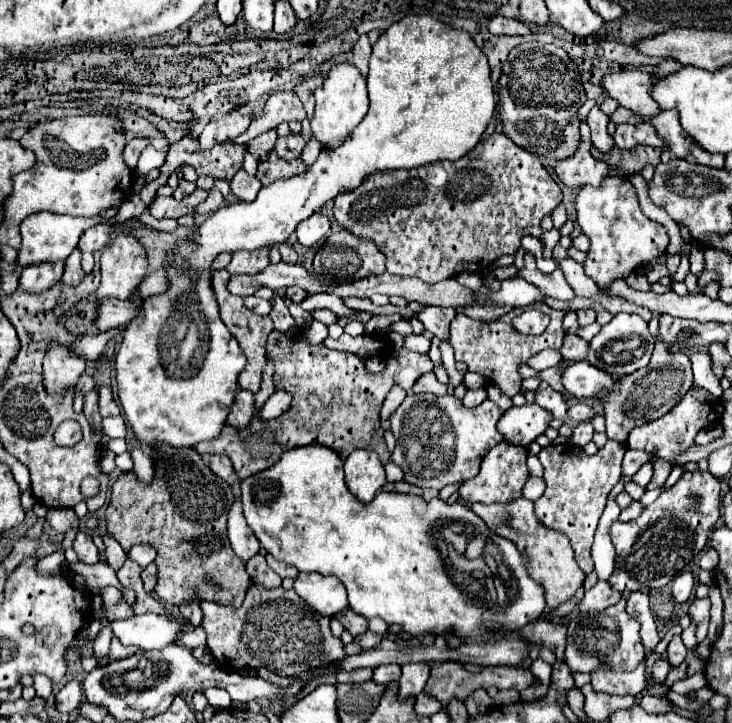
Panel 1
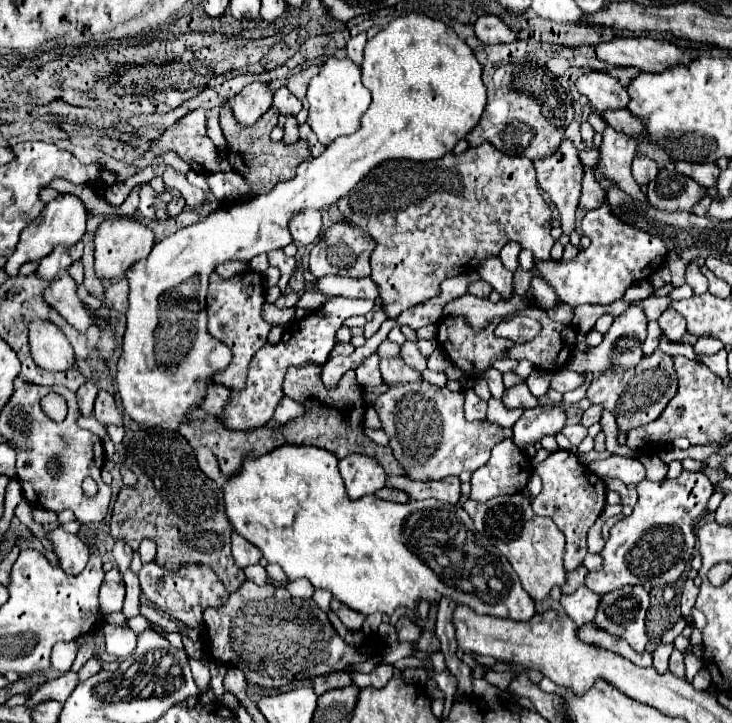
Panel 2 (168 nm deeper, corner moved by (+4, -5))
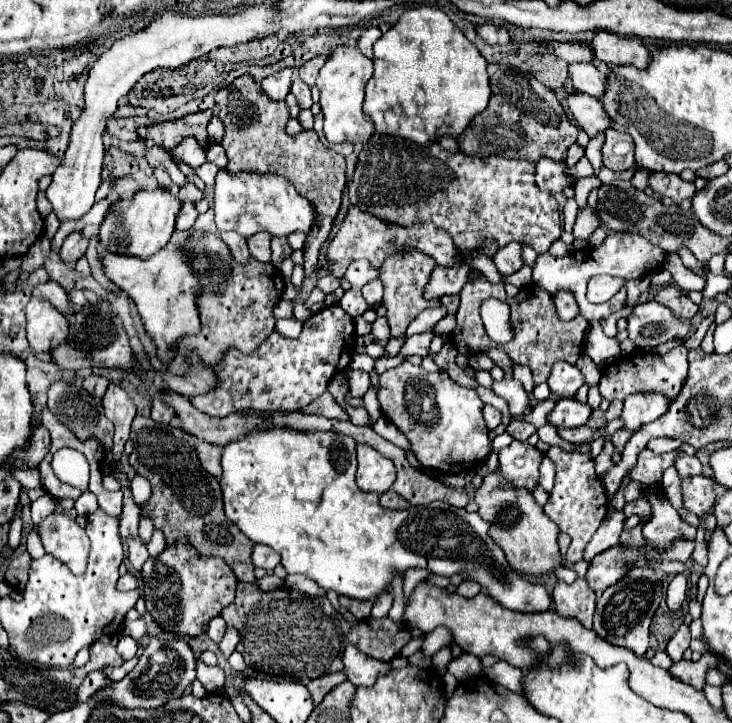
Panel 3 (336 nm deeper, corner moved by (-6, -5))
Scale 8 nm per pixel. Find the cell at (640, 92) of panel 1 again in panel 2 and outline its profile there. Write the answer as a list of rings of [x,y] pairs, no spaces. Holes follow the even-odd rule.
[[[584,72],[578,80],[576,80],[576,88],[580,94],[584,94],[590,102],[590,106],[600,112],[600,110],[618,110],[618,108],[626,108],[628,102],[628,94],[624,90],[624,86],[608,76],[606,72]]]

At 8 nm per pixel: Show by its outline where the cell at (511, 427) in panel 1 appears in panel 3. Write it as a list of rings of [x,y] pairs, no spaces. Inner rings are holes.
[[[562,398],[548,414],[548,424],[552,424],[554,428],[578,428],[588,422],[590,412],[592,408],[588,404],[582,404],[574,398]]]

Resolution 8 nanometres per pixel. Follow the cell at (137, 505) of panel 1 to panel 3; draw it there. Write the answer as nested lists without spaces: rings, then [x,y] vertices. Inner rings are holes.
[[[136,416],[130,440],[134,442],[130,466],[152,484],[152,496],[142,506],[142,514],[152,520],[156,530],[164,532],[166,542],[176,544],[184,538],[202,556],[220,556],[226,560],[240,582],[256,582],[254,564],[250,560],[254,544],[224,516],[220,482],[200,466],[194,438],[170,424],[160,428],[152,418]]]

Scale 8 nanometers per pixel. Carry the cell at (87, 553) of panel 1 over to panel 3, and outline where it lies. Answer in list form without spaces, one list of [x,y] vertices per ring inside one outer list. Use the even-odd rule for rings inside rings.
[[[50,514],[40,524],[40,538],[48,554],[62,560],[72,574],[82,574],[88,566],[90,542],[84,532],[74,520],[62,514]]]

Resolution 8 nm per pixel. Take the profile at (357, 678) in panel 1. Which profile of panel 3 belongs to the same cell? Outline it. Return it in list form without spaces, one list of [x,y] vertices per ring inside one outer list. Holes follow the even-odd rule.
[[[334,672],[334,674],[324,674],[324,676],[316,678],[316,680],[312,680],[306,688],[310,690],[310,694],[314,698],[314,704],[320,704],[324,700],[324,696],[332,688],[336,688],[338,684],[342,684],[342,682],[346,682],[346,674],[344,672]]]

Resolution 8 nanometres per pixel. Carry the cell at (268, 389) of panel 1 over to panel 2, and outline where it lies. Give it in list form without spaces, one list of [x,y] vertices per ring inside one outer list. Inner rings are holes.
[[[330,298],[324,306],[316,308],[314,312],[306,314],[304,318],[298,318],[296,322],[288,324],[284,330],[284,336],[278,344],[264,344],[250,360],[248,376],[246,376],[246,386],[242,390],[232,390],[228,404],[224,406],[224,412],[218,416],[218,422],[222,422],[230,430],[252,430],[260,428],[266,422],[272,420],[274,410],[278,402],[282,400],[282,382],[286,376],[286,370],[290,366],[302,368],[306,364],[316,364],[324,366],[328,362],[328,354],[336,344],[336,332],[342,326],[342,322],[350,316],[356,314],[366,314],[374,308],[374,302],[366,300],[350,300],[350,298]]]

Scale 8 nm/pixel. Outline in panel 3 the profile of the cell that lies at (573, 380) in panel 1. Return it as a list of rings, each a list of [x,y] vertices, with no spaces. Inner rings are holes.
[[[556,362],[548,378],[550,390],[562,398],[572,398],[582,384],[584,384],[582,372],[568,362]]]

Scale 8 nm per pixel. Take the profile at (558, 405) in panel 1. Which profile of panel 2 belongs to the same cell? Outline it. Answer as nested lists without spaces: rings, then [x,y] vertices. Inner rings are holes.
[[[520,382],[516,386],[510,386],[504,390],[504,396],[502,396],[502,404],[506,408],[532,408],[538,404],[538,400],[530,394],[526,382]]]

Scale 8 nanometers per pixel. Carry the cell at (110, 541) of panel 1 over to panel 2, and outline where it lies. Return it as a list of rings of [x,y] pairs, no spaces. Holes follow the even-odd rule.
[[[118,568],[110,570],[100,588],[100,614],[108,616],[110,612],[122,610],[124,604],[124,580]]]

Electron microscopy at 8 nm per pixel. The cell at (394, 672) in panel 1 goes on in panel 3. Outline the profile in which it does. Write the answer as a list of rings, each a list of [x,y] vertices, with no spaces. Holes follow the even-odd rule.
[[[348,644],[346,650],[344,650],[344,666],[346,666],[348,680],[354,686],[372,686],[376,682],[376,678],[392,672],[392,664],[390,662],[374,660],[370,656],[362,654],[352,644]]]

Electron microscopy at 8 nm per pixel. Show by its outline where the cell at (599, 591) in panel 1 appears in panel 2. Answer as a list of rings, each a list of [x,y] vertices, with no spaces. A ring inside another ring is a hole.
[[[580,586],[574,594],[562,594],[560,604],[564,608],[564,612],[578,624],[590,624],[594,620],[594,610],[598,608],[598,594],[594,594],[592,590],[586,590],[586,586]]]

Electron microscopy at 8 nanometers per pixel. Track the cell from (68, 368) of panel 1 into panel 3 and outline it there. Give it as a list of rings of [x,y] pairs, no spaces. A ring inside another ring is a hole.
[[[32,298],[26,306],[28,342],[36,354],[50,356],[52,350],[68,342],[68,320],[50,302]]]

